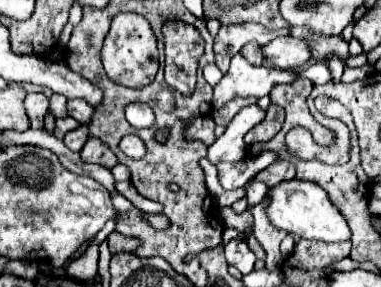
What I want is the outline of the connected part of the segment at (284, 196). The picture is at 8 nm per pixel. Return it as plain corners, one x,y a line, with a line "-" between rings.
300,179
282,181
268,189
266,199
268,199
266,215
276,229
282,229
286,233
292,233
304,239
316,239
316,241
326,241
326,243
340,243
340,241
350,239
350,227
346,219
332,205
328,193
316,183
308,183

